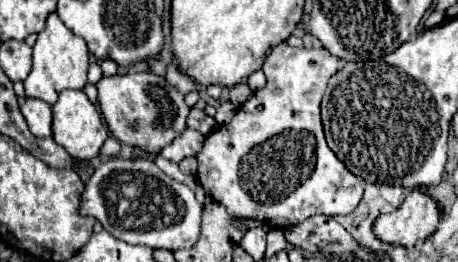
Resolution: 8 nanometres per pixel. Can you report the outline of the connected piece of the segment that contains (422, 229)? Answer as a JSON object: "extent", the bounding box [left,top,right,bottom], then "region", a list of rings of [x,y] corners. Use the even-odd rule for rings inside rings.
{"extent":[374,188,442,246],"region":[[[414,188],[402,202],[398,210],[392,214],[380,216],[374,224],[374,232],[380,240],[394,246],[414,246],[418,240],[426,240],[432,236],[442,220],[442,208],[438,202]]]}

